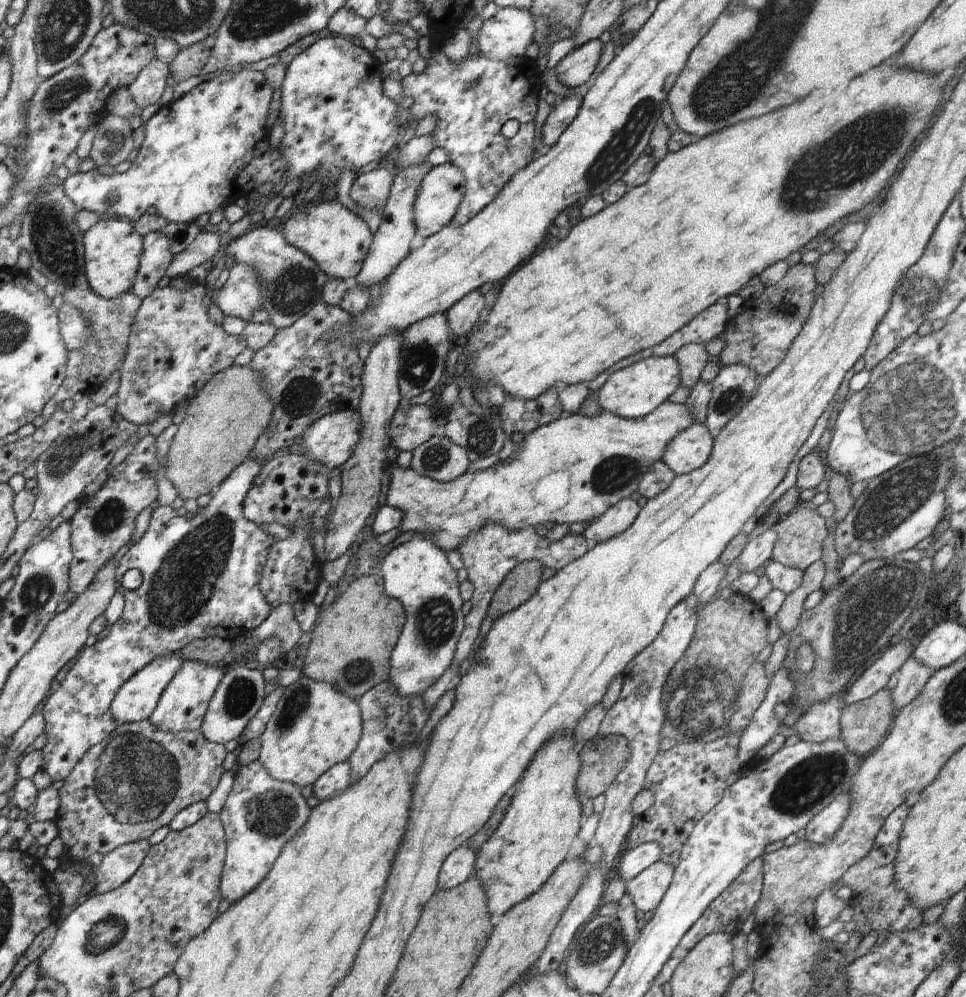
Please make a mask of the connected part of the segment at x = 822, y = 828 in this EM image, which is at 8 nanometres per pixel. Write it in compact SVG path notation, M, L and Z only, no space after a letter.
M842 792L805 827L805 840L816 845L828 843L841 830L850 812L851 797Z

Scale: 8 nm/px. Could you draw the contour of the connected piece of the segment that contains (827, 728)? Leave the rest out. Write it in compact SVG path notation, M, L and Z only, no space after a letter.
M838 694L829 700L811 705L793 727L783 726L779 734L787 738L798 733L801 735L801 740L808 743L822 743L827 739L838 739L842 710L841 696Z

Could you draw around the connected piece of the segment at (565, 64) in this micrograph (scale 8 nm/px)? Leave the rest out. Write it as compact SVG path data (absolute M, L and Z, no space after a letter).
M593 39L570 52L555 67L560 83L569 88L586 84L598 66L603 49L604 44L599 39Z

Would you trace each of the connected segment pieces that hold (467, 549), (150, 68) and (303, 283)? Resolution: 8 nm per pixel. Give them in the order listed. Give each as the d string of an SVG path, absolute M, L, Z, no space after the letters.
M491 523L476 532L472 537L463 539L457 549L460 559L464 561L464 567L468 573L468 581L473 585L473 596L470 600L472 610L465 617L465 626L457 643L453 657L453 664L458 668L472 654L474 642L478 638L480 625L487 616L487 611L492 601L494 592L504 581L504 578L522 562L536 560L544 568L551 568L556 571L574 560L580 559L589 550L587 541L582 535L568 533L557 542L547 542L544 537L538 536L534 527L520 531L509 532L502 526Z
M153 59L128 86L135 104L146 108L150 104L157 104L161 100L164 90L170 81L169 66Z
M256 228L250 230L238 238L233 238L232 242L224 248L226 256L234 258L234 261L239 264L246 264L251 267L257 275L261 292L263 293L263 304L261 308L270 315L269 323L271 323L277 330L290 327L296 320L305 316L311 306L321 302L321 291L330 279L318 266L311 260L302 250L296 246L289 244L284 238L280 229L270 230L270 228Z

